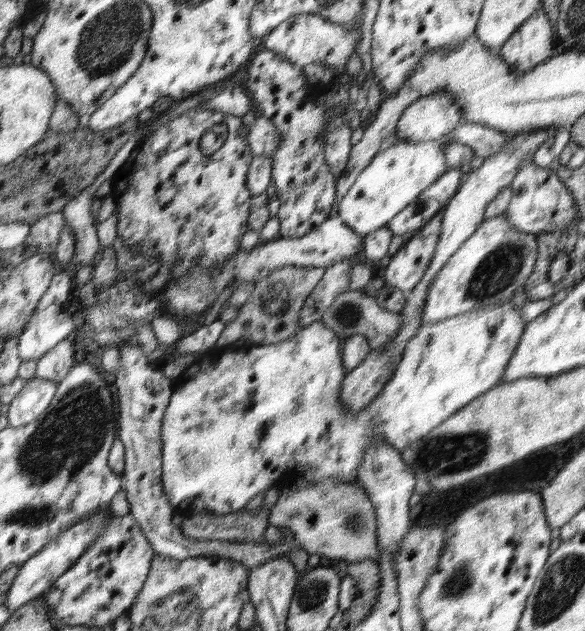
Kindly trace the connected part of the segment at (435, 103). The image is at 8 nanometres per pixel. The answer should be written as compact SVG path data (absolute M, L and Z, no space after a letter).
M441 89L427 97L418 98L402 114L396 137L406 142L438 141L463 122L458 103Z

